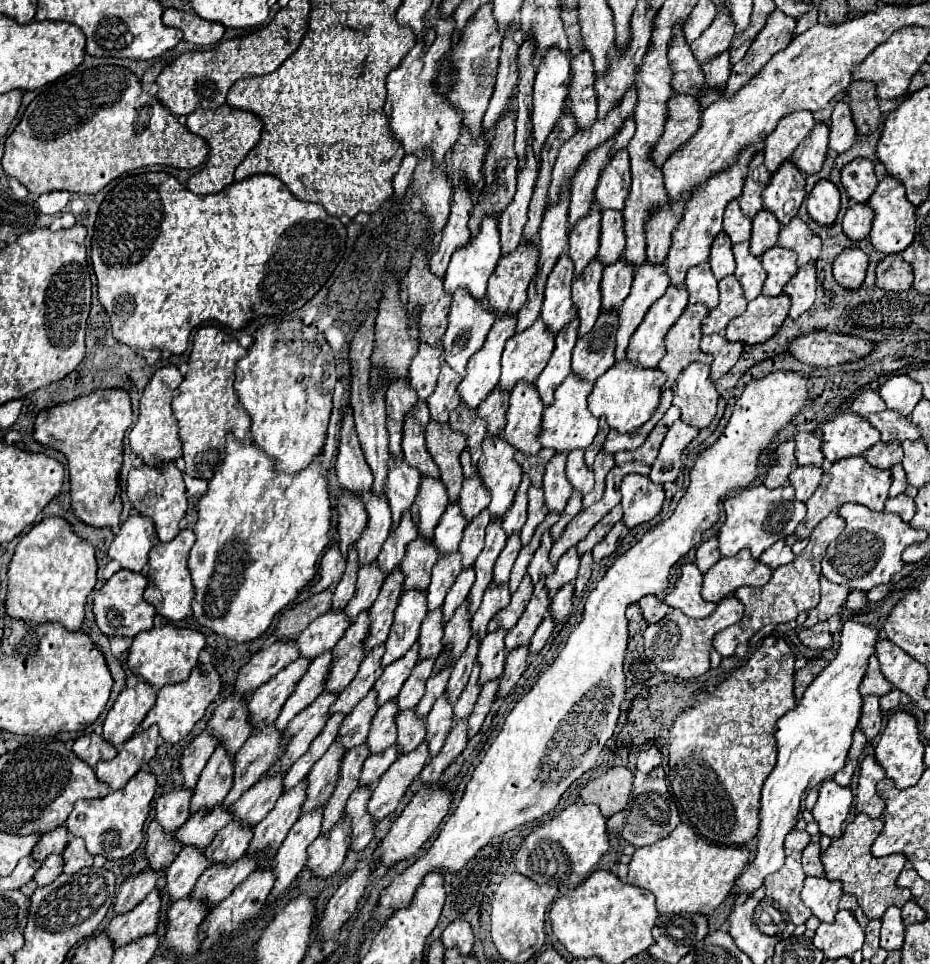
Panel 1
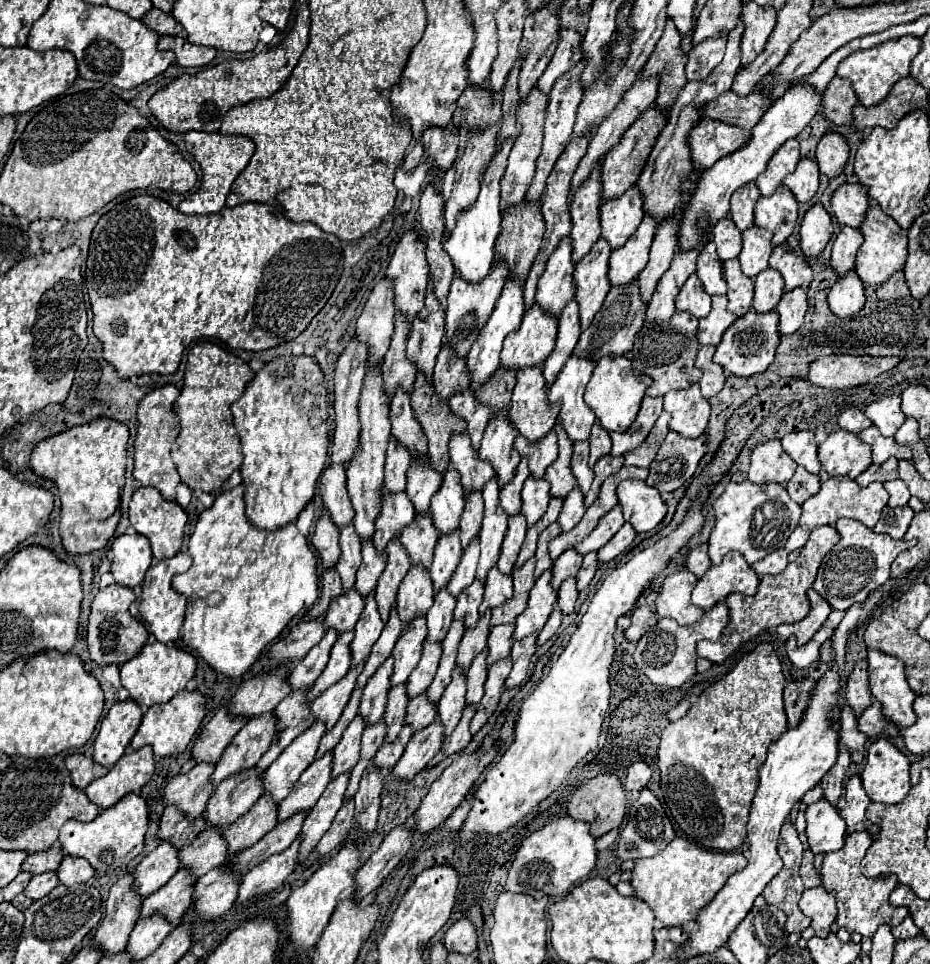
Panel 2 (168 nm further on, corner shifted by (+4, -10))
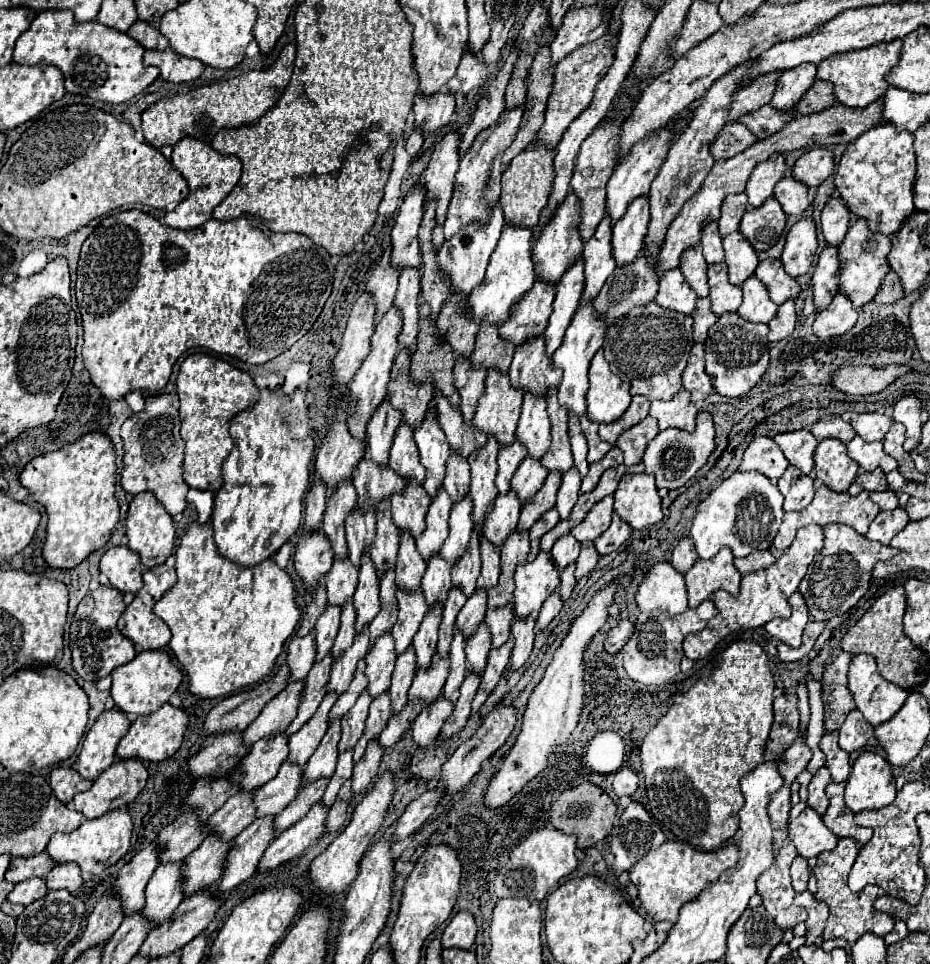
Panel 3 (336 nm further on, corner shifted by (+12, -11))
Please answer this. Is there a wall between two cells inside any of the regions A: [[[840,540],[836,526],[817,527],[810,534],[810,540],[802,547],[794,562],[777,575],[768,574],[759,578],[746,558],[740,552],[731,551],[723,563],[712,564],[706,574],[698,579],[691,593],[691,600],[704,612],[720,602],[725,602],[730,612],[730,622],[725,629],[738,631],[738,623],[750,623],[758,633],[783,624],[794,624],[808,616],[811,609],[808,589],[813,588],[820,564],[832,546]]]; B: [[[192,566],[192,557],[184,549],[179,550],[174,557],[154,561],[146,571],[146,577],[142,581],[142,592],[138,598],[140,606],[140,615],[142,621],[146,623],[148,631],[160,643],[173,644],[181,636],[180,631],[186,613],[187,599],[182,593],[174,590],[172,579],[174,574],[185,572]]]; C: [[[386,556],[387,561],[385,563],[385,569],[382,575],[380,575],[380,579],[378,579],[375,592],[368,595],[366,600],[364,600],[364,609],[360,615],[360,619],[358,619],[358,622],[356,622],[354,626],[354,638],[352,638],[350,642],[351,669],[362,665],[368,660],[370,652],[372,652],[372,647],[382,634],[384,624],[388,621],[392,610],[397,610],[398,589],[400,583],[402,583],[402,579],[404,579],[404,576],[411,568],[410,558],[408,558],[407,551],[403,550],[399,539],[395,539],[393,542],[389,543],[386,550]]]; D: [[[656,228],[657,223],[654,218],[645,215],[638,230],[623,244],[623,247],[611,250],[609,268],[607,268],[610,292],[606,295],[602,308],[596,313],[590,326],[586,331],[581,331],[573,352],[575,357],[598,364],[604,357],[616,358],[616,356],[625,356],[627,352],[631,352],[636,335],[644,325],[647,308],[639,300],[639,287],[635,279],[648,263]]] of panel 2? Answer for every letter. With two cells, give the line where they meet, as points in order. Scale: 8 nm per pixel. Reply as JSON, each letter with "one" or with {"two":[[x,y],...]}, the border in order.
{"A":{"two":[[760,578],[757,590],[752,595],[732,592],[725,601]]},"B":"one","C":{"two":[[374,593],[377,611],[384,623]]},"D":{"two":[[634,282],[631,281],[626,286],[610,288]]}}

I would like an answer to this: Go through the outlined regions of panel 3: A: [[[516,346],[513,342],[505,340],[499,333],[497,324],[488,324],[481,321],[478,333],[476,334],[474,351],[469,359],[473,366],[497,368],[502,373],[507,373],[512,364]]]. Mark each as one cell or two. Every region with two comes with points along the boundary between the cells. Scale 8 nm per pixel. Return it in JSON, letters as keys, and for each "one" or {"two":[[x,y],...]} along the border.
{"A":"one"}

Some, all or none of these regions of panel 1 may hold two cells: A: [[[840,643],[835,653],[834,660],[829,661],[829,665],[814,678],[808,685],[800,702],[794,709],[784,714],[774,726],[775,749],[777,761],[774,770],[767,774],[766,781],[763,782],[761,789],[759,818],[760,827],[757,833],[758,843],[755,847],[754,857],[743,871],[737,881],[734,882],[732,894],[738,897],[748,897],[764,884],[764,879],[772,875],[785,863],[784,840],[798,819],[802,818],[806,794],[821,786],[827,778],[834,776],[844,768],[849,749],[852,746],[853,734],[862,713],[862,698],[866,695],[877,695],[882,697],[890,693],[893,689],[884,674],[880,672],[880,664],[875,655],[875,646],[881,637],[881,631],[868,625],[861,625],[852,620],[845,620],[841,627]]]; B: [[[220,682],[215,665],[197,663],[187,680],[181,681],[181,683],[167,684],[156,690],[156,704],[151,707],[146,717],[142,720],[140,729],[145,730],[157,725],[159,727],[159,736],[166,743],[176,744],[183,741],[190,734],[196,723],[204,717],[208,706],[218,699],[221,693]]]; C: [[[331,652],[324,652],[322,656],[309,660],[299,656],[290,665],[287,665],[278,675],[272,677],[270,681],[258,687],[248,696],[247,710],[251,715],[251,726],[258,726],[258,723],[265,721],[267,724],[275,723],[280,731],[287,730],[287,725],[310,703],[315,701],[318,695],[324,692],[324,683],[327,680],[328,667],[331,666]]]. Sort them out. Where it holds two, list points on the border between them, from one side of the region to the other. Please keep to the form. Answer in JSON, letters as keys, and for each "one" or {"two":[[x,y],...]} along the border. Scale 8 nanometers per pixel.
{"A":{"two":[[874,654],[868,658],[859,684],[858,689],[862,696]]},"B":"one","C":{"two":[[311,660],[302,676],[294,685],[294,689],[281,706],[275,722]]}}

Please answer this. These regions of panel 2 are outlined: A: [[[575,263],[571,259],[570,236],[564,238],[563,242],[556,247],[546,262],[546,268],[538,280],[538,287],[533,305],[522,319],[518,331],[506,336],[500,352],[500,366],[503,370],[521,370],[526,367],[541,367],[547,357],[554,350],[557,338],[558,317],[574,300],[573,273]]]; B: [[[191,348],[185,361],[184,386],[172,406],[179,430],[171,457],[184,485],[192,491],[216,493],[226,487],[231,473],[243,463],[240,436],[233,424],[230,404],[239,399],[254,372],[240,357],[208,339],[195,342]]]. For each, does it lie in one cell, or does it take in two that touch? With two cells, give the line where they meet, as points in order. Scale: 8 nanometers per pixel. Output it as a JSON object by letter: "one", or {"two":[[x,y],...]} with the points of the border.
{"A":{"two":[[535,304],[548,316],[557,318]]},"B":"one"}

